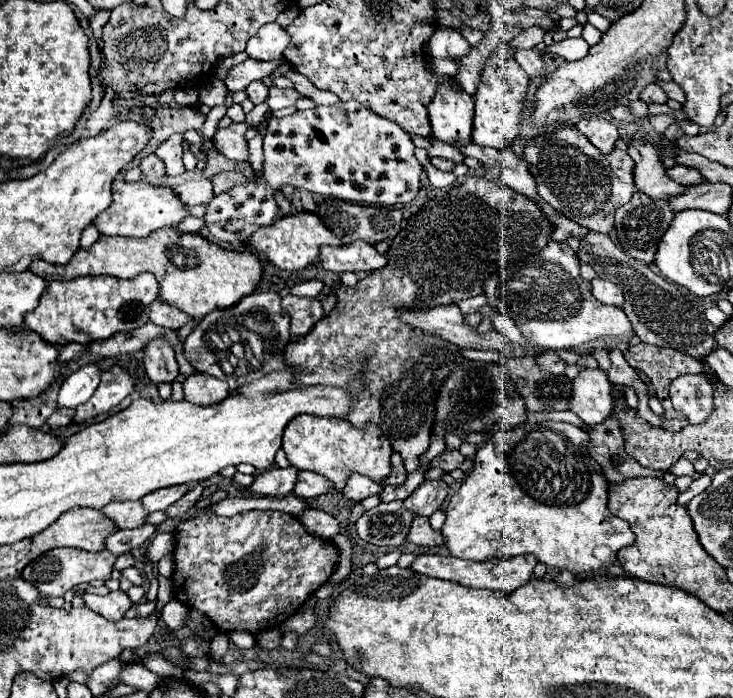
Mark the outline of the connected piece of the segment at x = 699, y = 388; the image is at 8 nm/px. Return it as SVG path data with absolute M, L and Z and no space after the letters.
M686 374L670 382L670 400L676 410L676 418L662 420L662 428L678 432L690 424L702 424L712 414L712 376Z

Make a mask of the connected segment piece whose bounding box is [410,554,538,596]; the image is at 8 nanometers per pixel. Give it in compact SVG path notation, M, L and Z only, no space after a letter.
M422 554L412 562L412 570L430 578L442 578L442 580L450 580L450 582L458 582L464 586L472 586L472 588L488 588L494 592L502 592L504 596L512 594L516 588L524 586L530 576L534 566L538 564L538 560L534 556L514 556L508 560L488 560L488 562L474 562L474 560L462 560L462 558L454 558L454 556L436 556L436 554Z

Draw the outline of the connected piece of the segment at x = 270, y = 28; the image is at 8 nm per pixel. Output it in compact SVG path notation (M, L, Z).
M272 22L262 26L258 34L250 38L246 54L254 60L280 60L288 44L290 44L290 34L282 26Z

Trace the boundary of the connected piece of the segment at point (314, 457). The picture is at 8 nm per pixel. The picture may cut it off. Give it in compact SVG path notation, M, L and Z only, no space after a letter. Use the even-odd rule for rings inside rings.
M302 414L286 426L282 448L292 466L326 476L334 482L334 488L338 492L342 492L352 472L362 472L376 482L382 482L382 478L390 474L390 440L386 440L376 424L366 424L366 428L354 428L346 418L322 418Z

